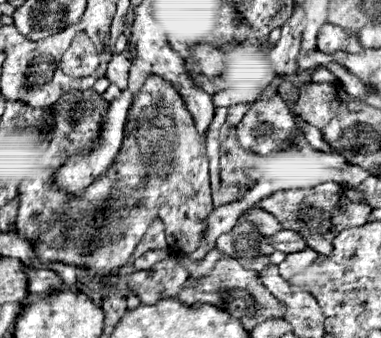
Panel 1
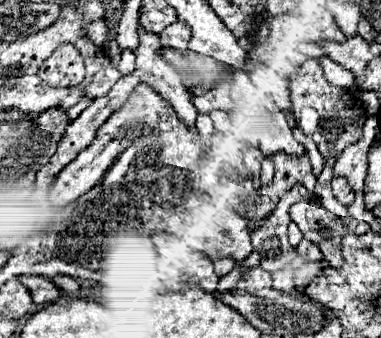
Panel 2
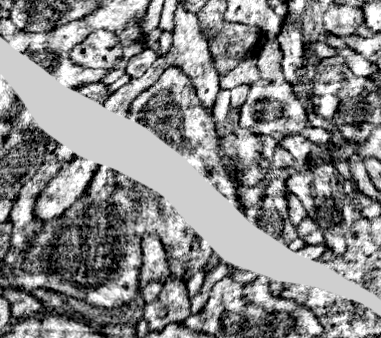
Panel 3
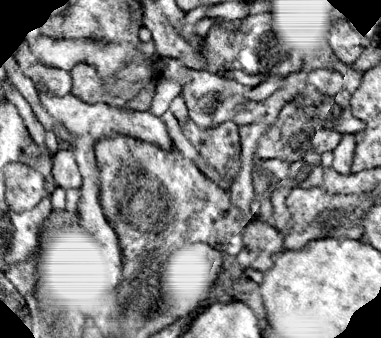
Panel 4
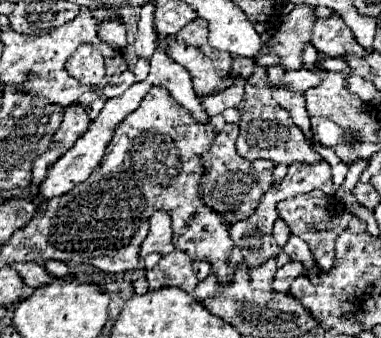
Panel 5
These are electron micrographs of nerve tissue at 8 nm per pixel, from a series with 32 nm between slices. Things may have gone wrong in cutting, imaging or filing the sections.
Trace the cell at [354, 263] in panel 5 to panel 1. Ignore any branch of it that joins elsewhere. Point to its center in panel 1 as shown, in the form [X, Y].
[358, 292]

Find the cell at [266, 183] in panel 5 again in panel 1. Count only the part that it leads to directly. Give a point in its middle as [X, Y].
[234, 167]

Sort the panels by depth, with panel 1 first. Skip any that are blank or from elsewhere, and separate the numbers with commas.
1, 4, 3, 2, 5

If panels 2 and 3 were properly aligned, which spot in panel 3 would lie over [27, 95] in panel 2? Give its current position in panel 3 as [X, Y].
[64, 75]

